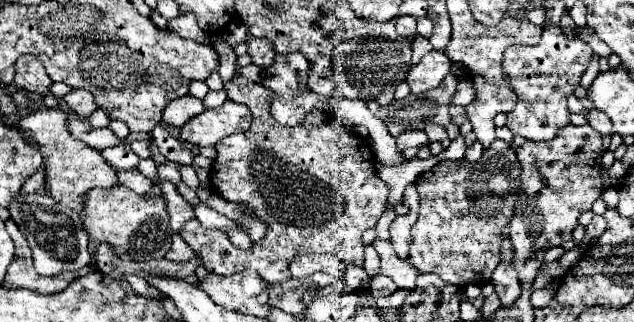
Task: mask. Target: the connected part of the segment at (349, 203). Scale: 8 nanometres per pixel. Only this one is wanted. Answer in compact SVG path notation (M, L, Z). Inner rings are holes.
M235 75L229 83L225 83L225 93L231 101L247 105L253 121L247 131L223 137L215 145L217 157L211 167L213 173L209 175L211 187L221 199L247 205L255 213L255 217L267 225L267 233L261 241L253 243L251 249L241 251L233 243L229 243L229 237L221 229L205 229L197 219L189 219L179 235L195 251L203 267L209 273L217 273L223 277L241 271L255 271L267 283L287 281L291 277L289 261L293 261L293 257L301 253L331 253L345 265L363 267L361 235L363 231L375 227L377 219L385 211L389 195L387 185L377 175L377 163L369 143L361 135L355 135L351 129L347 129L343 123L327 123L327 117L321 111L309 113L297 127L277 125L277 121L273 121L269 113L269 91L265 91L263 85L247 81L241 75Z

